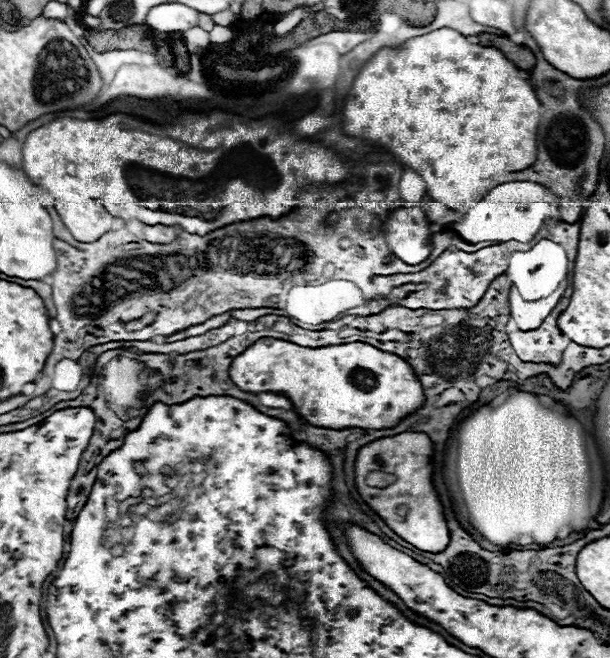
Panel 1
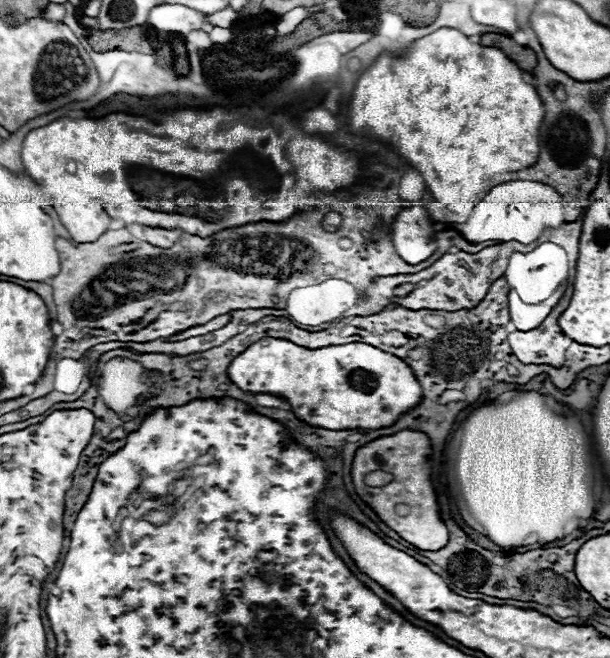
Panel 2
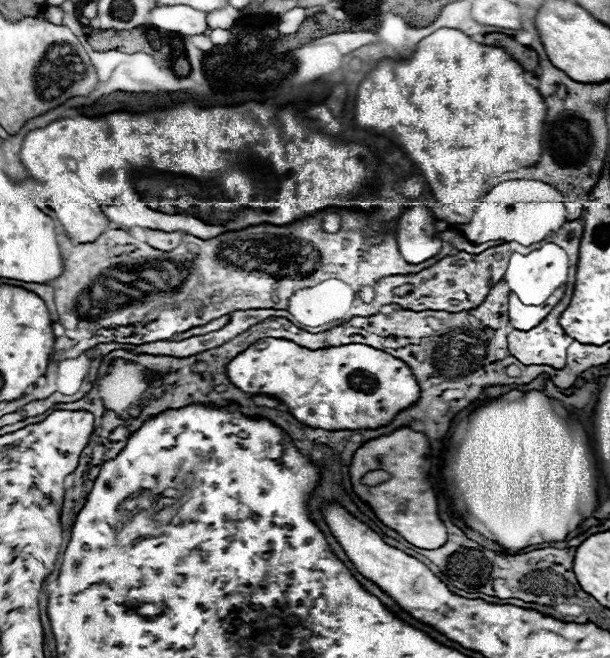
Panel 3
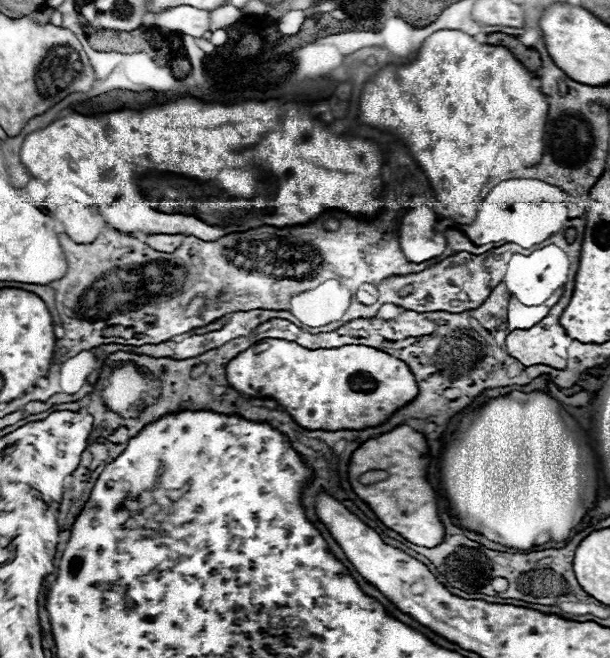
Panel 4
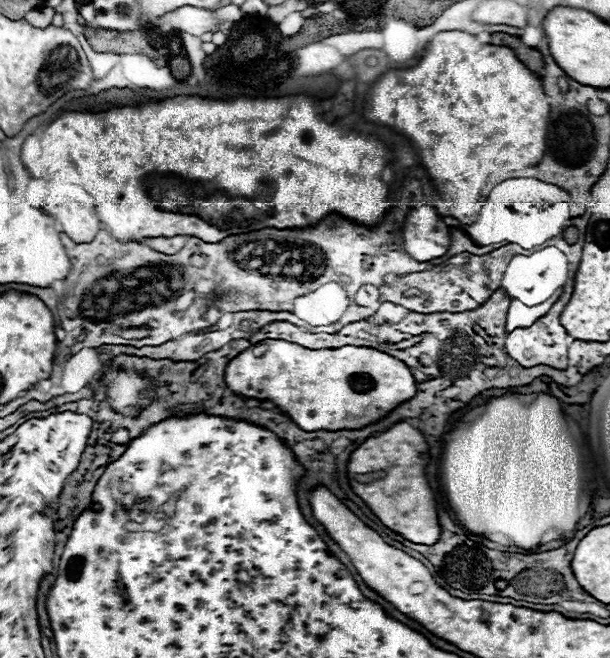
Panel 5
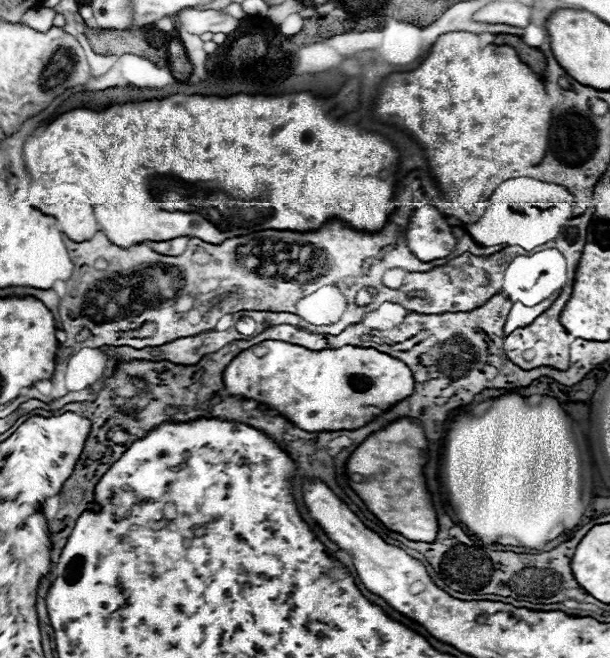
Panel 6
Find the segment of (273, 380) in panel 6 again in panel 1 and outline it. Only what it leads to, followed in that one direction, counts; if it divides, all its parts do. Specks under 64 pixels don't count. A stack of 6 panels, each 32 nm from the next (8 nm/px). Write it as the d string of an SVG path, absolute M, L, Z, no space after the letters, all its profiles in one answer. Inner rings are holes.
M262 338L250 348L246 348L236 360L230 364L230 380L244 392L272 392L286 396L294 412L302 416L312 426L344 430L344 428L392 428L400 422L402 416L414 412L424 404L424 390L414 374L412 366L396 354L382 352L364 342L350 342L350 344L336 344L336 346L322 346L322 348L306 348L298 346L288 340L278 338Z

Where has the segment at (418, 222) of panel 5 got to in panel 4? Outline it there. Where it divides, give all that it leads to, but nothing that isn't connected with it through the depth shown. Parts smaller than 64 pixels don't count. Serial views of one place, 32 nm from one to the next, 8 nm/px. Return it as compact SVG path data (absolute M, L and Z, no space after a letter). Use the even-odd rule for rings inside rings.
M428 206L410 210L400 224L400 246L408 260L424 262L440 256L448 242L444 230L436 230L434 224L440 224L436 212Z

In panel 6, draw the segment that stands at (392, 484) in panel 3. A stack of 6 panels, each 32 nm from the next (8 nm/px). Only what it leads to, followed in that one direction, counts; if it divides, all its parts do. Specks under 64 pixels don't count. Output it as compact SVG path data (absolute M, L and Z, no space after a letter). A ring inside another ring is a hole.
M398 418L384 426L382 430L372 432L348 458L346 462L346 472L348 474L360 474L362 482L350 482L352 490L362 498L362 502L368 506L368 510L390 530L400 532L408 540L414 542L432 542L438 534L438 520L436 512L432 508L430 492L426 488L426 478L424 478L424 464L428 460L428 442L424 436L424 428L420 424L410 422L408 418Z

